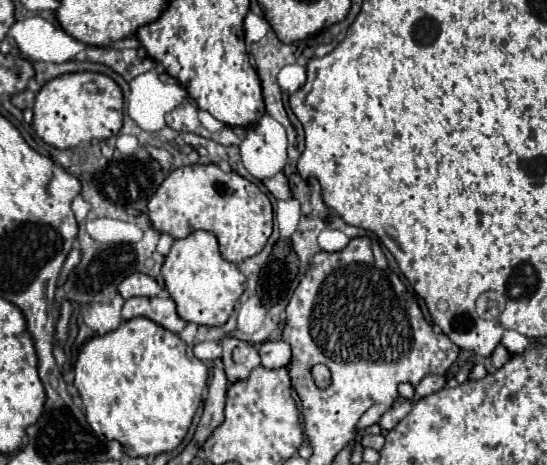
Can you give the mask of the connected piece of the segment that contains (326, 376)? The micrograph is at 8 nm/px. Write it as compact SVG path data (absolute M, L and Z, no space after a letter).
M317 364L317 366L313 368L313 378L315 378L317 384L331 384L331 372L329 372L329 368L323 366L323 364Z

